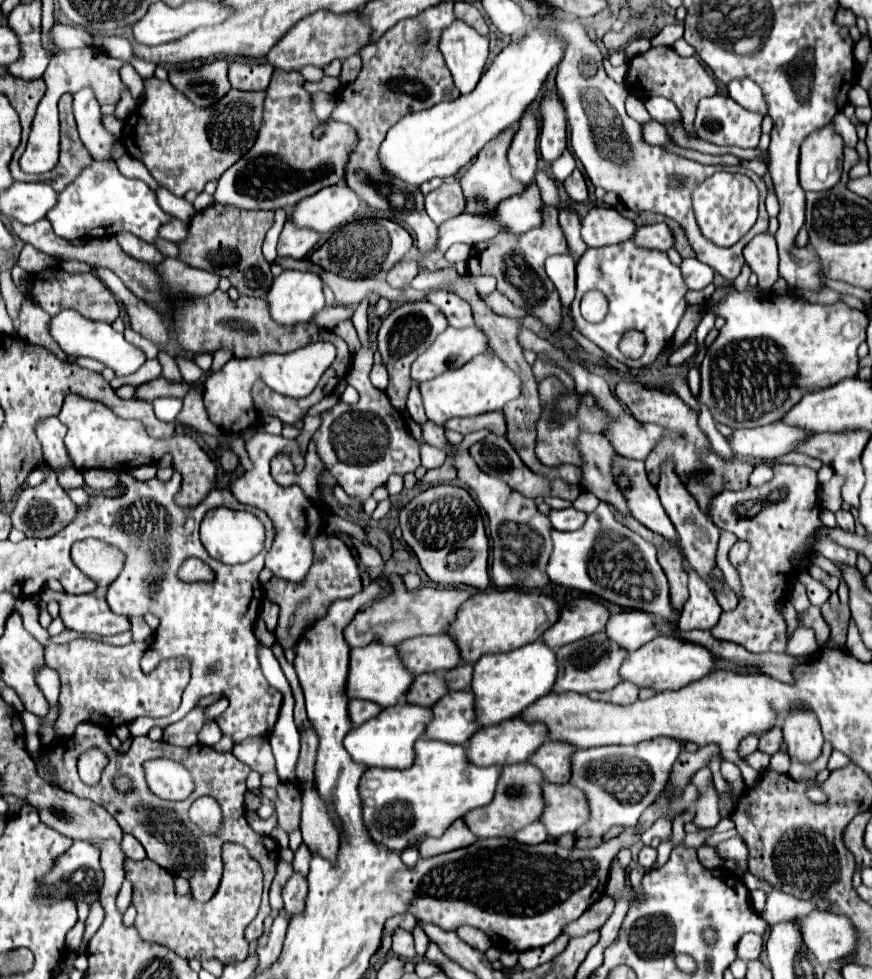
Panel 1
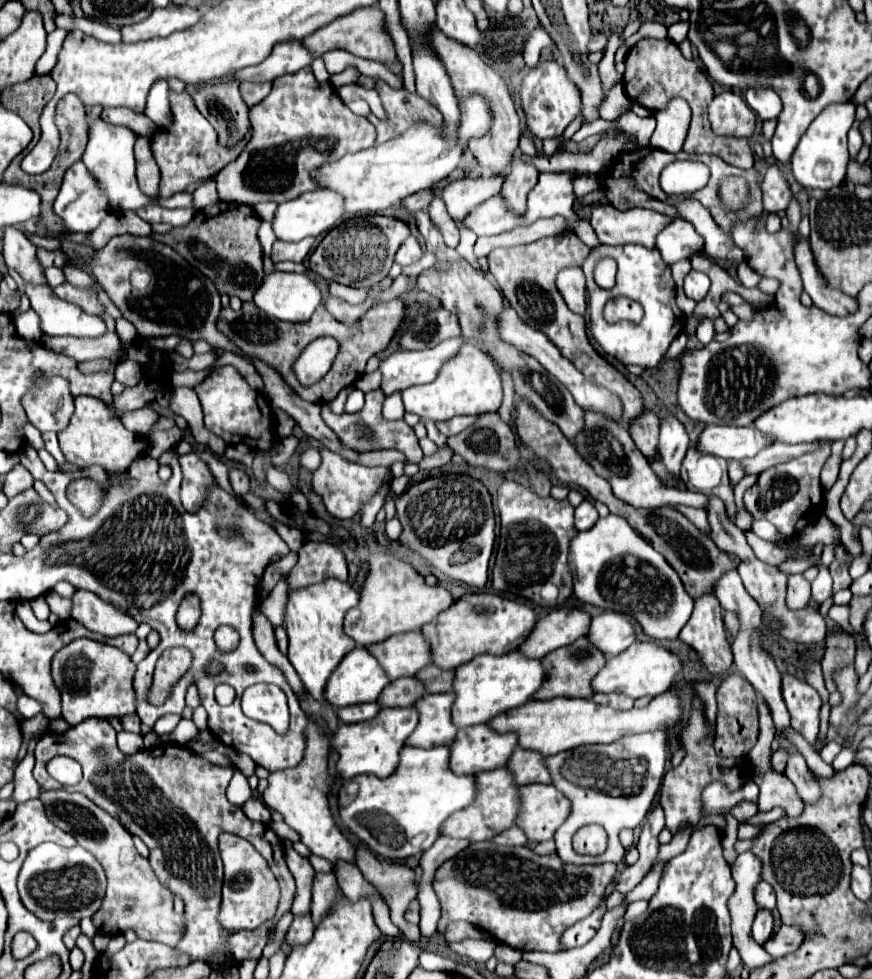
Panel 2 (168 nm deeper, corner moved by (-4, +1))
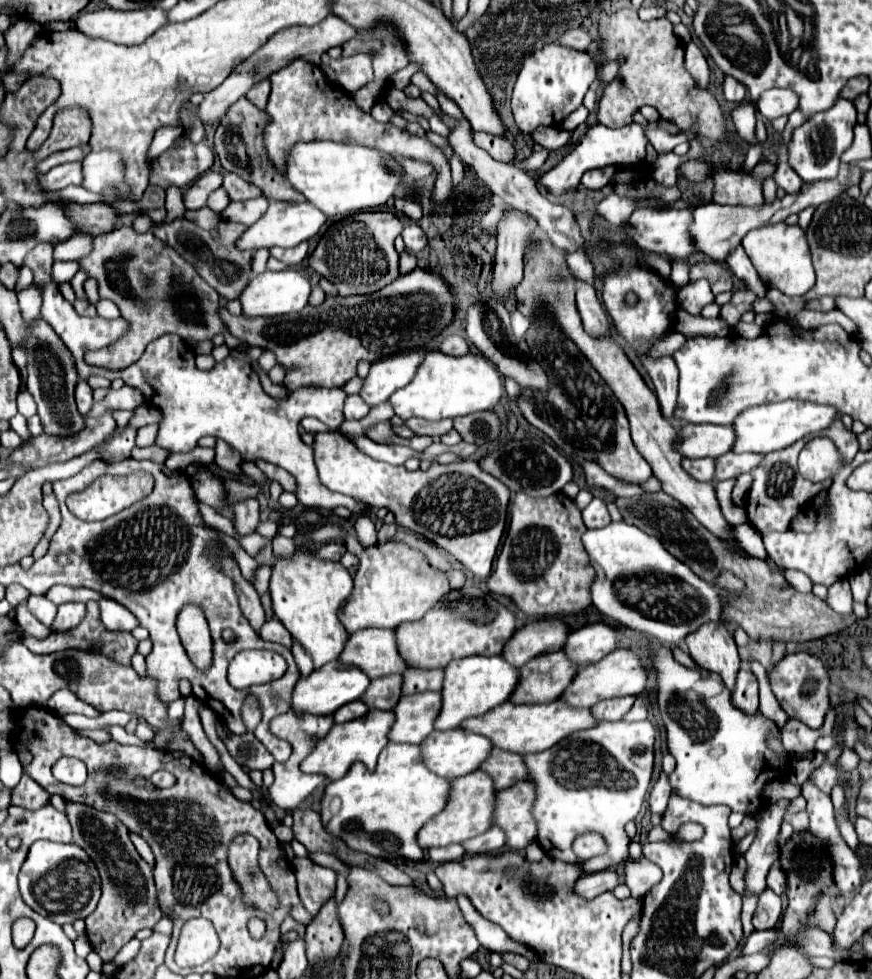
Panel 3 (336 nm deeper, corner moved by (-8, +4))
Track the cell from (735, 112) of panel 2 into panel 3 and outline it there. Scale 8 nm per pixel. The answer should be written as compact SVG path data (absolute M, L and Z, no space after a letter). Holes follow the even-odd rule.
M726 76L726 80L724 80L724 96L726 96L728 102L740 104L740 102L744 102L744 98L746 98L746 86L740 84L740 82L738 82L736 78L732 78L732 76Z

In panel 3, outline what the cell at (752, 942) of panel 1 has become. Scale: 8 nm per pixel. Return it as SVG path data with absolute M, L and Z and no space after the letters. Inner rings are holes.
M766 888L760 894L760 902L754 912L754 920L752 920L754 928L756 930L770 930L776 926L780 916L782 916L782 900L774 890Z

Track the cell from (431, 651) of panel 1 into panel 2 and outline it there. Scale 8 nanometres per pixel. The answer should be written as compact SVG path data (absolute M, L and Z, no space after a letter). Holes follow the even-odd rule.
M420 631L394 635L386 639L386 643L378 643L378 647L368 647L368 651L378 655L378 663L386 667L390 679L416 675L422 667L432 663L430 643Z

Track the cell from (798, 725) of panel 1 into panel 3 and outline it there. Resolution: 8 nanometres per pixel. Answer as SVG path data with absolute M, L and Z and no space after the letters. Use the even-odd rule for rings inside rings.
M788 652L768 674L774 696L778 698L782 710L808 728L820 728L824 724L824 716L830 710L830 676L824 662L808 652Z

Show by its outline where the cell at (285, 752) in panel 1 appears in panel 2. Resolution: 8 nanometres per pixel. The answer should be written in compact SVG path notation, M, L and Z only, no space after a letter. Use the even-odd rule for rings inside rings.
M252 685L244 691L244 715L264 721L274 727L278 735L288 733L290 715L286 695L276 685Z

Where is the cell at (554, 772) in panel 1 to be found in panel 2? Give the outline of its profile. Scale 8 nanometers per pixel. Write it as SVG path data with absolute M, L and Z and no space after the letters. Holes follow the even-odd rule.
M518 747L514 751L508 769L514 771L518 785L530 785L530 783L552 783L550 771L544 763L544 755L538 751L528 751L524 747Z

